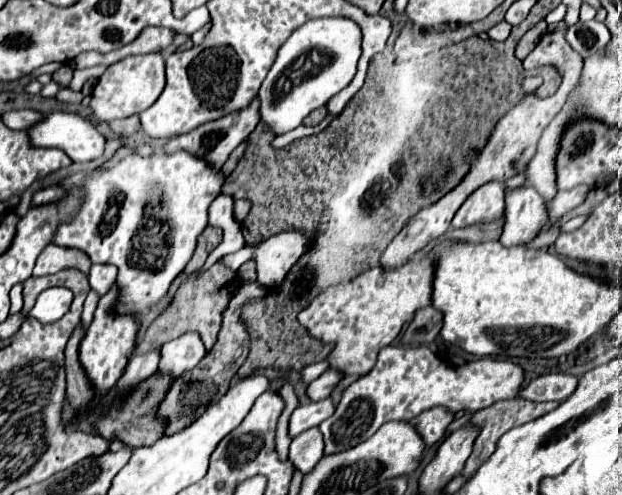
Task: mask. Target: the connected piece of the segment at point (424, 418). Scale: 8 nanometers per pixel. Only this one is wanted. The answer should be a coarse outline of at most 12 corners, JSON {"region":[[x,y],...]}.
{"region":[[444,406],[410,420],[432,446],[446,434],[454,414]]}

